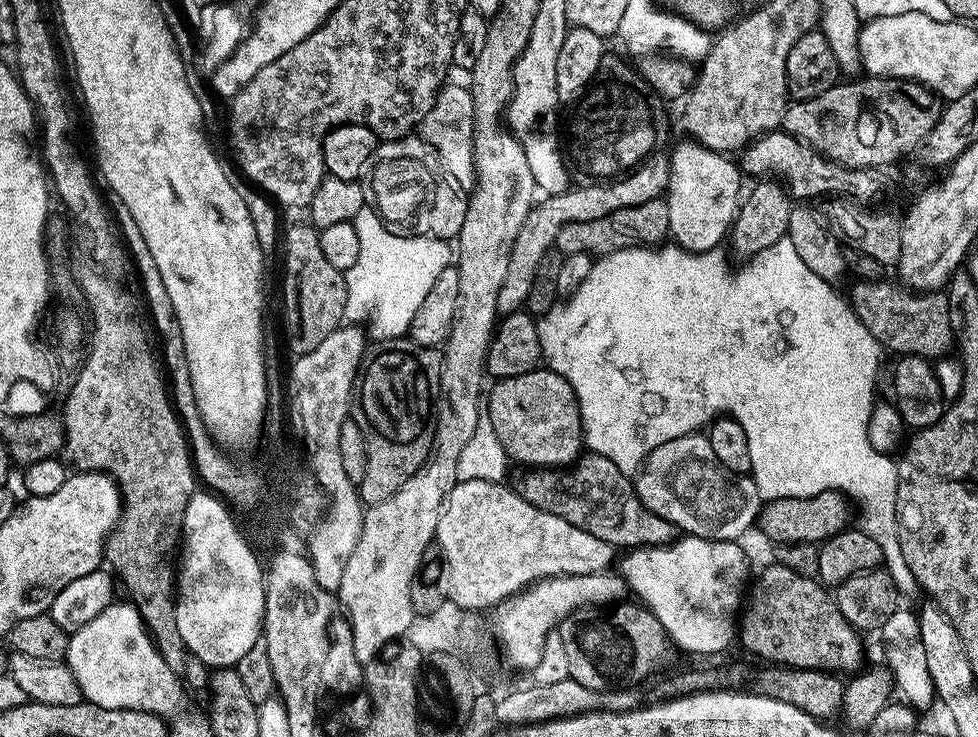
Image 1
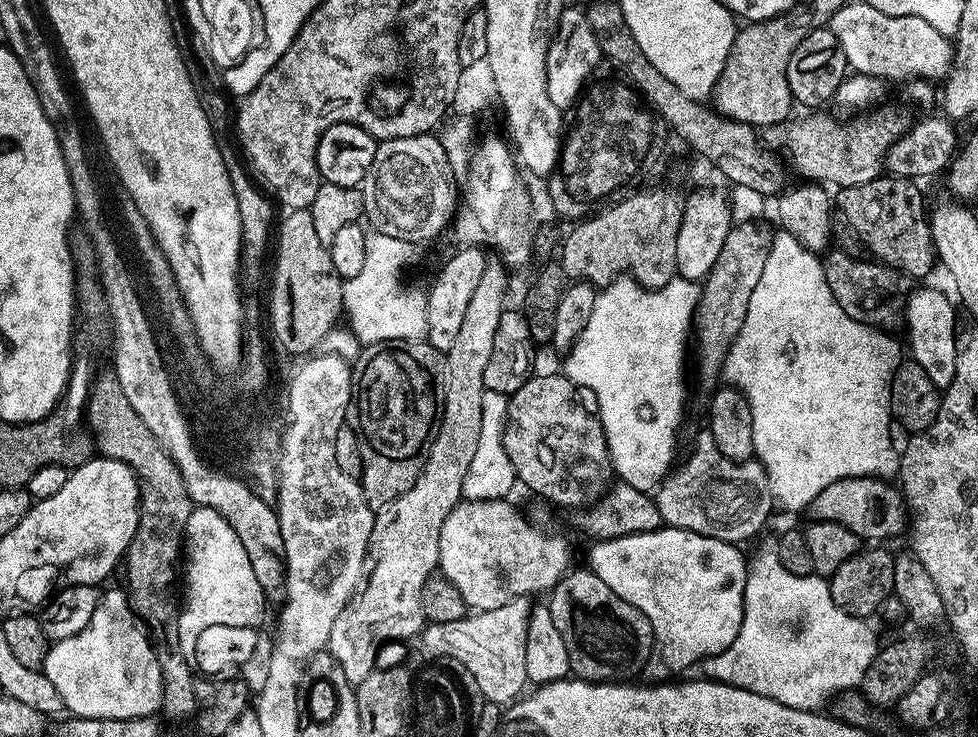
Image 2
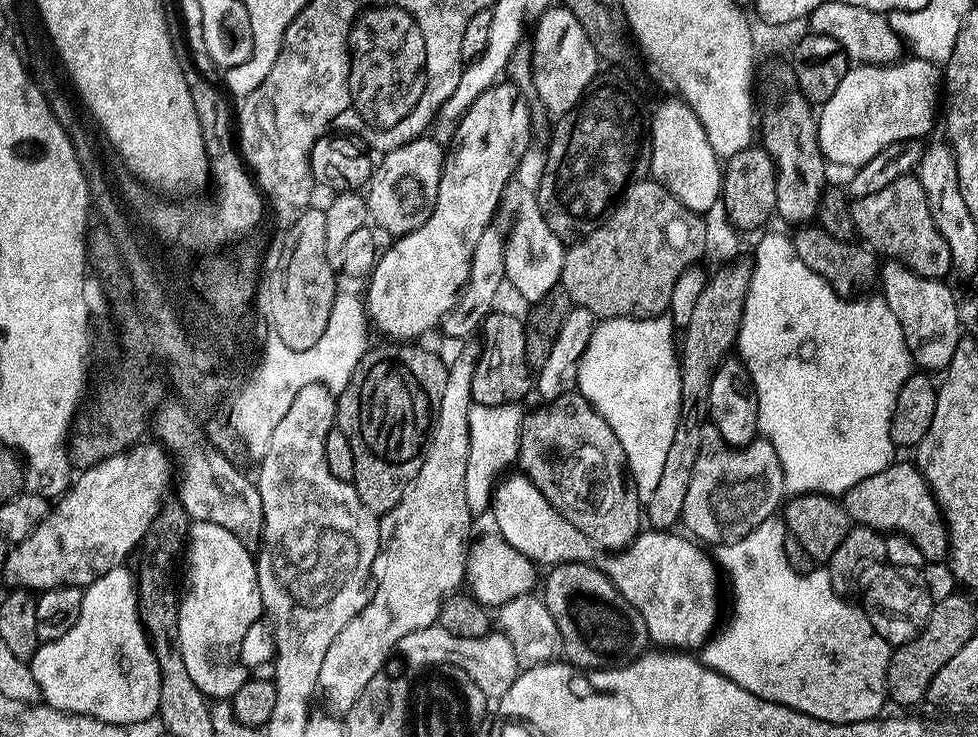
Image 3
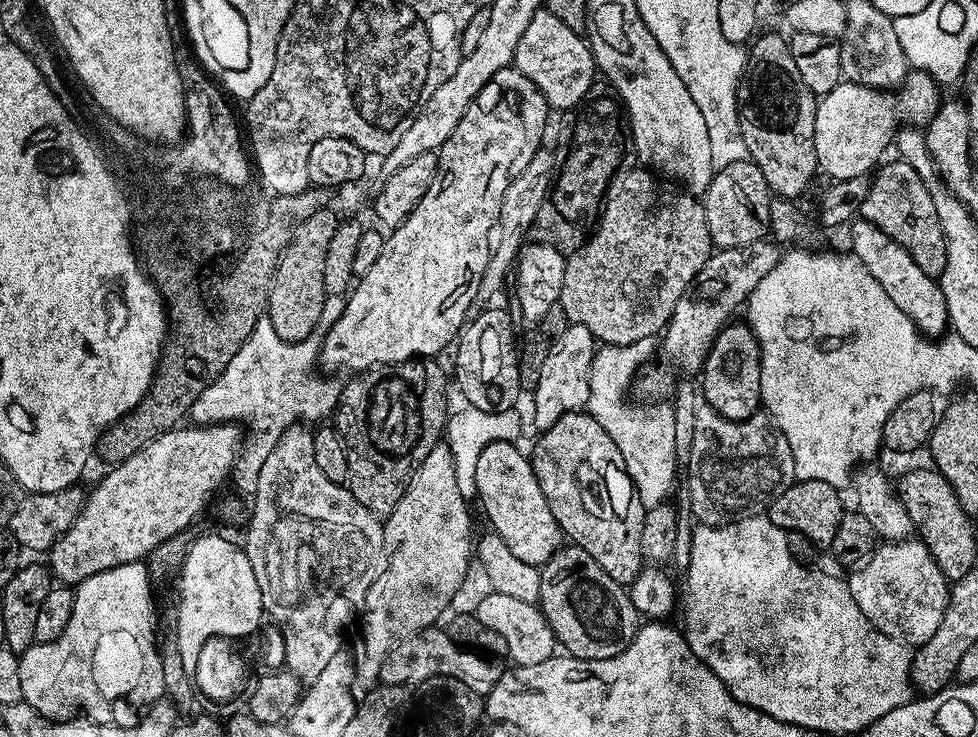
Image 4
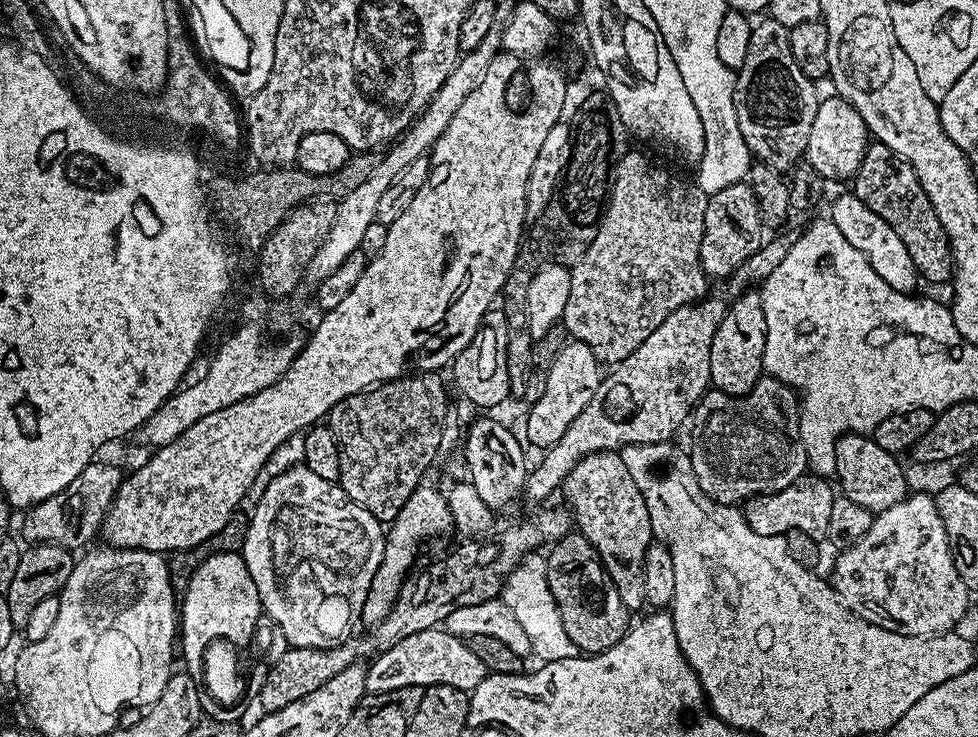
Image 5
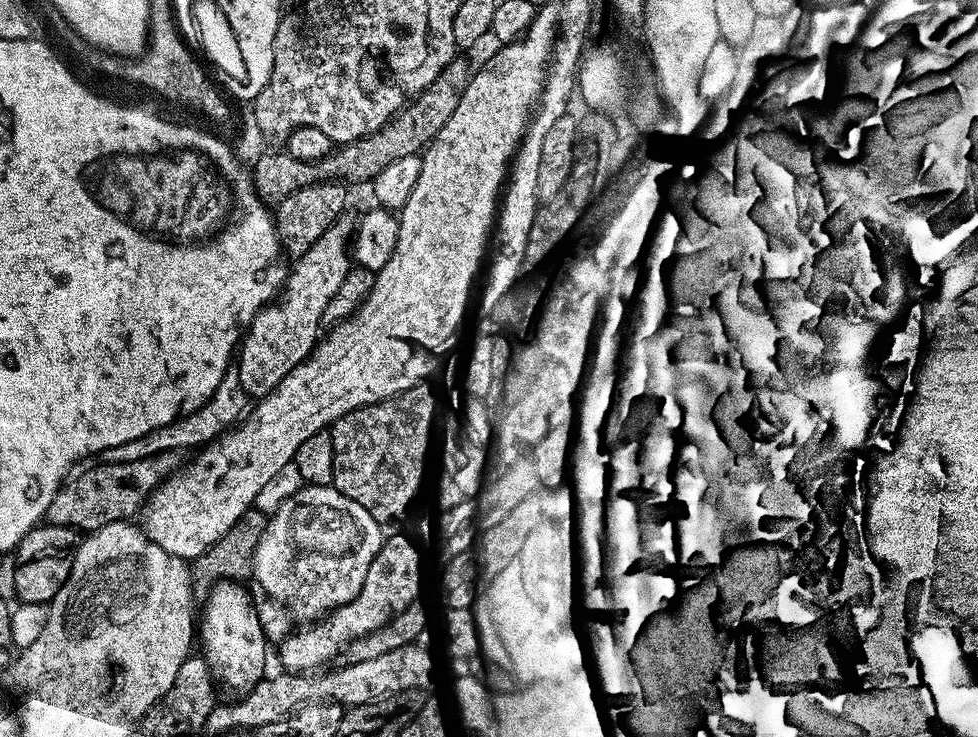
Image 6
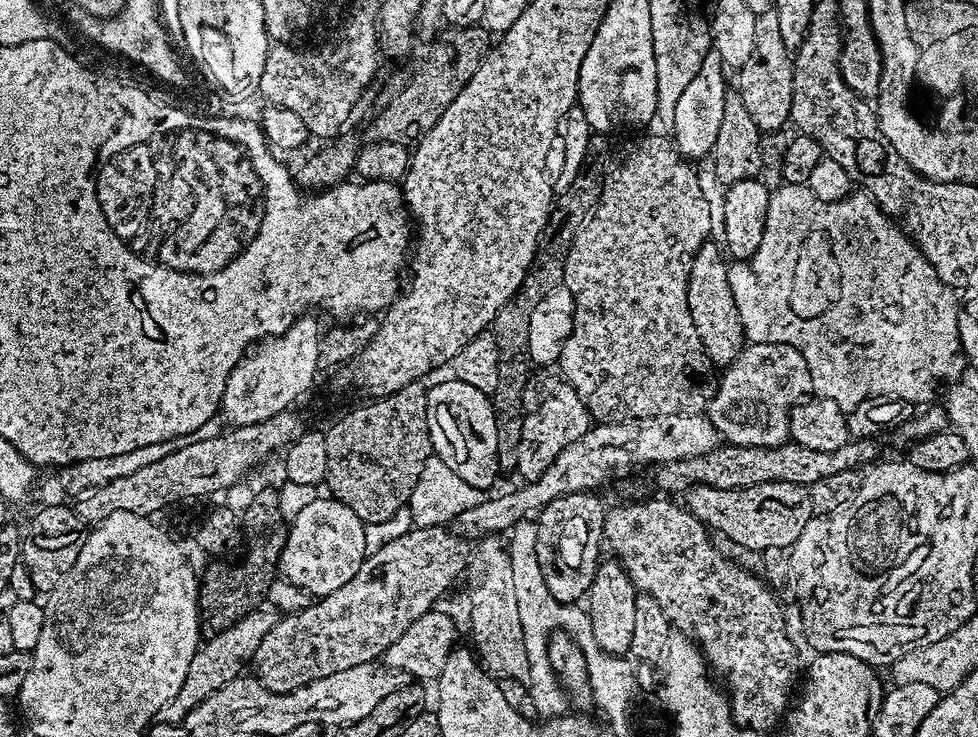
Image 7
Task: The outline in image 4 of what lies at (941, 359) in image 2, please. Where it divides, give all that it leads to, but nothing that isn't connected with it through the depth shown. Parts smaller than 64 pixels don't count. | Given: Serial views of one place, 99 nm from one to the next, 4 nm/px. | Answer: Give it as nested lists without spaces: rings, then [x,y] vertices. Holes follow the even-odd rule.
[[[856,218],[851,221],[852,228],[852,248],[851,255],[856,256],[866,266],[870,274],[874,275],[882,290],[894,301],[894,306],[908,318],[910,318],[913,327],[929,338],[941,337],[949,327],[948,311],[946,310],[946,300],[942,295],[939,281],[919,269],[918,264],[914,262],[894,238],[882,234],[878,226],[866,222],[863,218]]]

